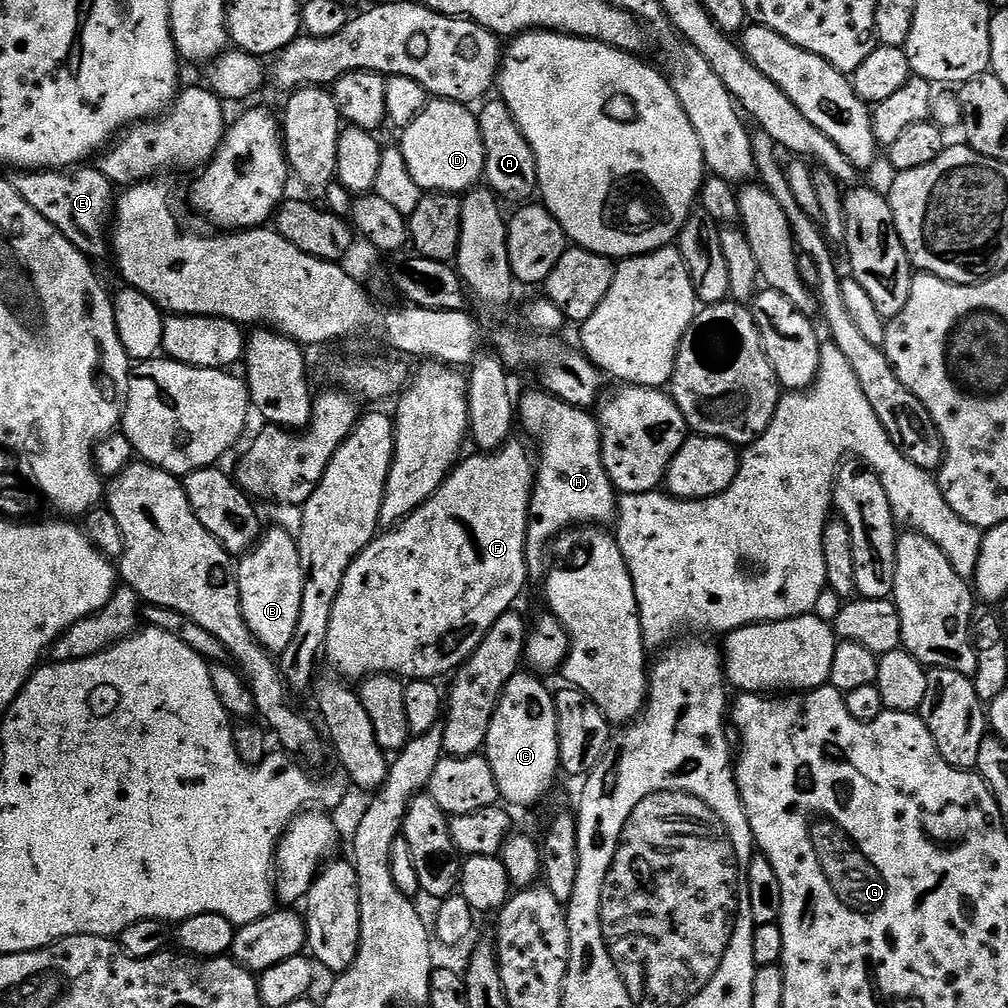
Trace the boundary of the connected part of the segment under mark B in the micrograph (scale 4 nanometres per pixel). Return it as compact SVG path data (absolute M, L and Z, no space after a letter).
M284 528L267 529L252 550L239 557L235 570L242 614L250 634L267 652L279 654L286 650L302 610L302 558L297 537Z

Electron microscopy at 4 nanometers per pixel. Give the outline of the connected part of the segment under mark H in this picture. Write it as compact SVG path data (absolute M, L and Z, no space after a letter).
M539 390L540 392L528 392L524 397L519 397L518 400L518 420L528 432L533 432L534 435L540 439L540 456L538 452L538 463L535 465L536 479L532 482L532 497L530 498L530 506L528 507L528 537L526 538L526 550L525 554L528 556L528 574L532 578L540 578L545 575L546 572L546 560L544 564L543 556L545 552L549 551L550 545L555 541L556 537L561 532L573 527L573 526L604 526L609 523L615 517L618 507L618 493L616 487L610 482L610 478L606 474L606 466L602 462L602 442L600 441L600 425L597 417L593 415L591 411L575 408L573 404L567 404L565 400L560 400L558 397L553 396L551 392L547 390Z

